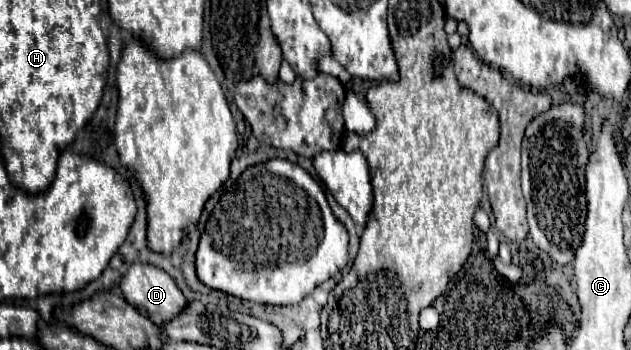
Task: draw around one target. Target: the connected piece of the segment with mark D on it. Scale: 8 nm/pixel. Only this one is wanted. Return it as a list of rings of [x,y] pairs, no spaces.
[[[133,262],[131,268],[127,270],[127,274],[123,274],[119,288],[121,288],[125,300],[129,300],[129,304],[133,304],[133,308],[137,308],[141,314],[149,316],[149,320],[153,320],[157,326],[161,322],[171,320],[185,306],[185,296],[177,288],[175,280],[167,272],[163,272],[161,268],[155,268],[151,264]]]

